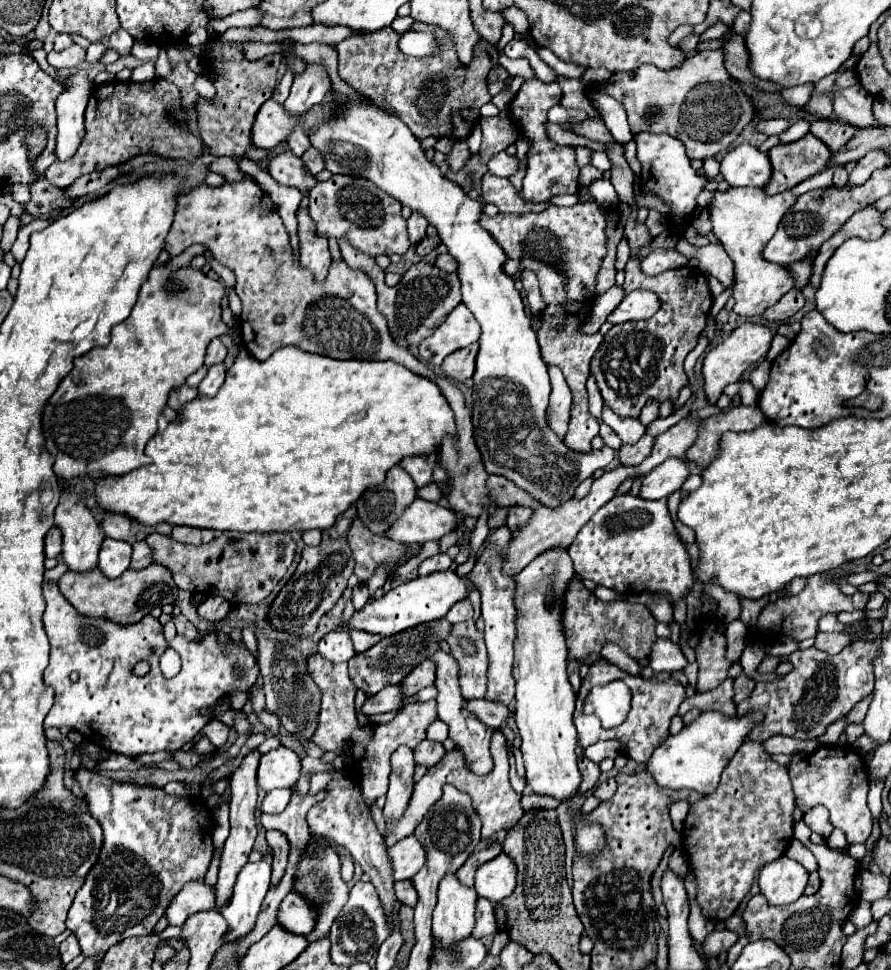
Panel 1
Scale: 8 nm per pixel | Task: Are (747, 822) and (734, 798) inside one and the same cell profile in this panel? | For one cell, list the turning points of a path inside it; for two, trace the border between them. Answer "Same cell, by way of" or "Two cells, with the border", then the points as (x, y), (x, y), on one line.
Same cell, by way of (747, 821)

